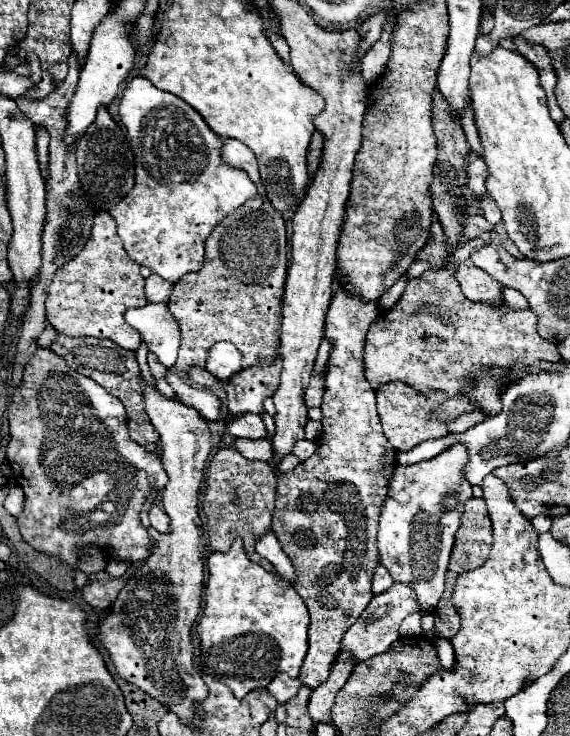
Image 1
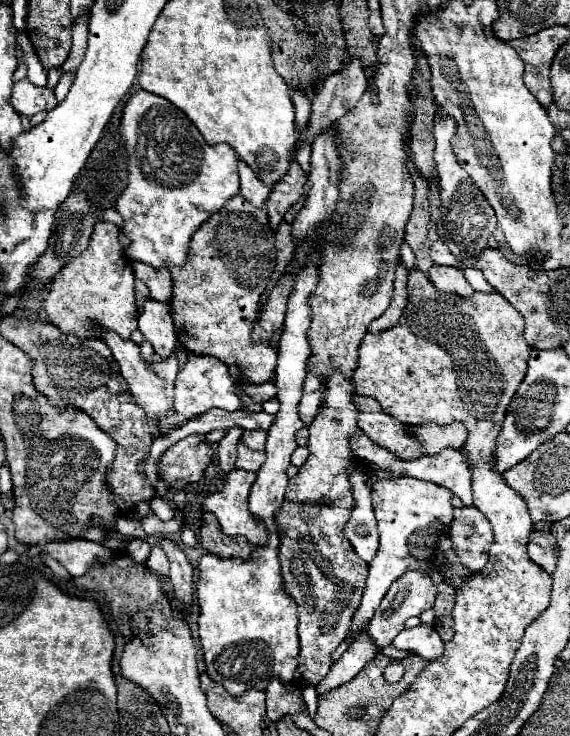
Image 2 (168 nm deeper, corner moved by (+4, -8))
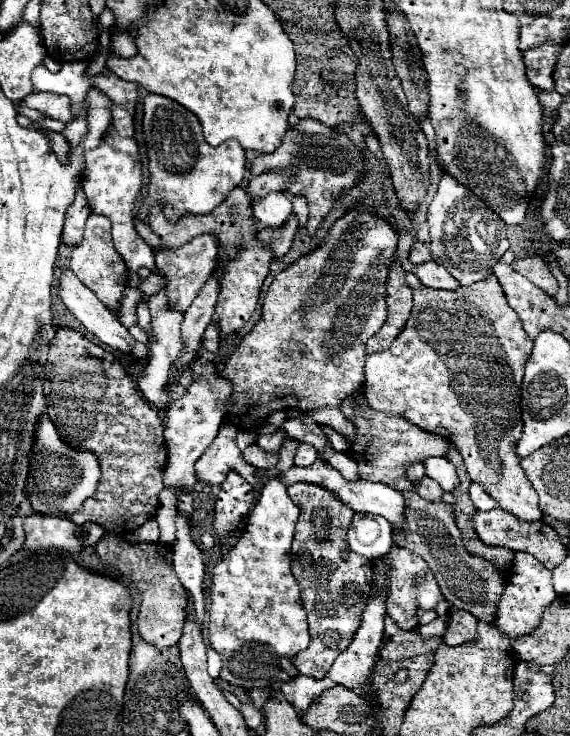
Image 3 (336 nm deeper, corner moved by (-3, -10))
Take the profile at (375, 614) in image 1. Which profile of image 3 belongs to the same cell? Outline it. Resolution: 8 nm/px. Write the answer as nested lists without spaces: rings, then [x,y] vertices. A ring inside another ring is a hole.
[[[392,546],[390,552],[384,556],[386,566],[388,566],[388,574],[386,574],[386,612],[388,616],[402,628],[402,630],[414,630],[418,626],[418,620],[424,612],[434,610],[436,604],[440,600],[444,600],[438,582],[432,574],[432,570],[428,568],[428,564],[424,562],[422,556],[406,550],[406,548],[398,548]]]

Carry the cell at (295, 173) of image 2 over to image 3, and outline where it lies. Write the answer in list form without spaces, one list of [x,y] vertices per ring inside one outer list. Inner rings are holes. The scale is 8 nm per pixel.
[[[290,216],[290,224],[286,224],[286,228],[282,228],[282,232],[266,232],[262,228],[256,238],[264,248],[270,248],[274,252],[274,258],[278,260],[290,250],[296,228],[298,228],[298,220],[296,220],[296,216]]]

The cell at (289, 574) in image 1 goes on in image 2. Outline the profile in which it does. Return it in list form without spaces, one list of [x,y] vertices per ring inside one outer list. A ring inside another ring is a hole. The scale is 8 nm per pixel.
[[[231,470],[227,474],[227,480],[223,484],[223,488],[215,494],[209,494],[207,500],[205,500],[205,508],[209,512],[213,512],[221,524],[221,528],[225,530],[227,536],[242,535],[247,538],[249,542],[249,548],[251,550],[257,550],[259,546],[265,546],[267,544],[267,528],[263,522],[259,522],[251,512],[249,512],[249,506],[247,506],[247,498],[249,498],[249,490],[255,482],[255,472],[245,472],[245,470]]]

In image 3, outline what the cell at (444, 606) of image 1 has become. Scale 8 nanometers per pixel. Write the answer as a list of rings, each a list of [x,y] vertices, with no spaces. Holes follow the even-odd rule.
[[[456,610],[454,614],[450,614],[450,626],[448,632],[442,636],[442,640],[448,646],[460,646],[464,642],[476,640],[478,632],[476,632],[476,618],[464,610]]]

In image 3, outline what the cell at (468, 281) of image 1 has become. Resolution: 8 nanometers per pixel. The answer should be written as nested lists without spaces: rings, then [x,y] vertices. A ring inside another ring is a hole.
[[[432,260],[430,262],[424,262],[424,264],[418,264],[416,266],[416,272],[414,272],[420,282],[428,288],[442,288],[442,290],[454,290],[458,288],[460,284],[440,266],[440,264],[434,264]]]

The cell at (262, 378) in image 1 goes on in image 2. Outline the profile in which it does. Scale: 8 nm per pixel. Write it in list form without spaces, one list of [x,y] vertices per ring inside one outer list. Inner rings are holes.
[[[233,426],[227,430],[227,434],[223,436],[223,440],[219,442],[219,468],[221,474],[229,474],[235,468],[235,450],[237,444],[241,440],[241,426]]]

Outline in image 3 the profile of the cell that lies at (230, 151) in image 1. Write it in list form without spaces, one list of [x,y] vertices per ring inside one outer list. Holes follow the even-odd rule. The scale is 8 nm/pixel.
[[[274,192],[262,200],[262,204],[254,204],[254,218],[264,228],[280,228],[292,214],[292,202],[282,196],[282,192]]]

